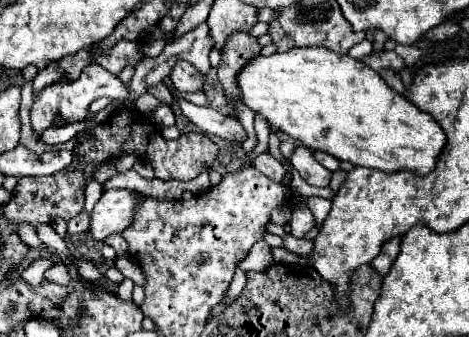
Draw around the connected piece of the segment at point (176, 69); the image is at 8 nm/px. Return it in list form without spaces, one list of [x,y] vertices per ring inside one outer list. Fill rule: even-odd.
[[[179,61],[173,65],[173,71],[171,71],[171,81],[175,83],[175,87],[183,93],[189,93],[189,91],[201,91],[203,89],[203,75],[187,61]]]

